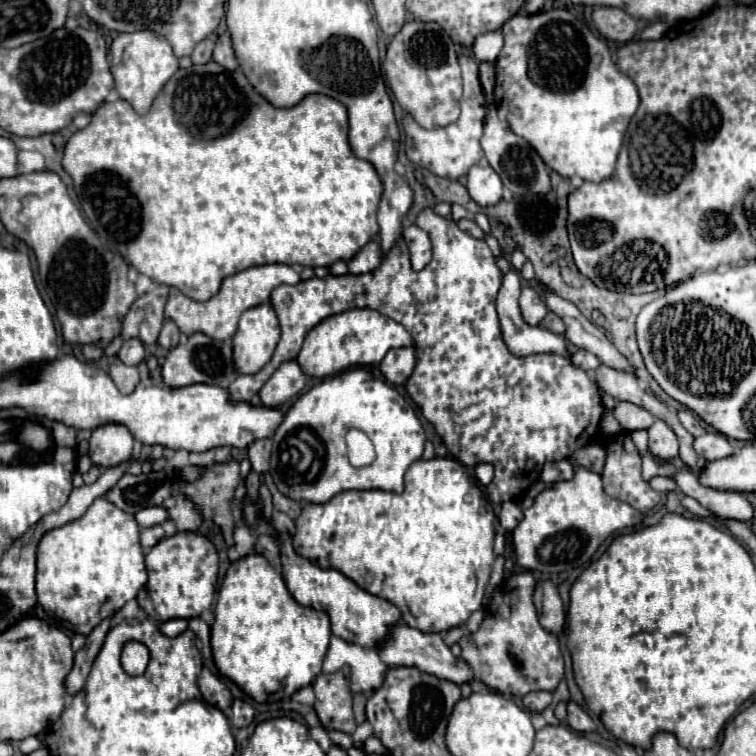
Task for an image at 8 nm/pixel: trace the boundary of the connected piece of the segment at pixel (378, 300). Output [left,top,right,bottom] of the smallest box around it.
[229,209,655,513]

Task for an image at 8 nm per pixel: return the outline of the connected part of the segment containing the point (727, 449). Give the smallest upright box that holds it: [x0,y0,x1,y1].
[693,433,733,461]

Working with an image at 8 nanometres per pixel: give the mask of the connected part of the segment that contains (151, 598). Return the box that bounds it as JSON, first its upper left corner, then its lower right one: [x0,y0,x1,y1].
[139,533,219,623]

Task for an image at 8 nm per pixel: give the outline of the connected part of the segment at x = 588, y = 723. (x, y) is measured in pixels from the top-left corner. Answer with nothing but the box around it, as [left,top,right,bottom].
[567,701,595,733]

